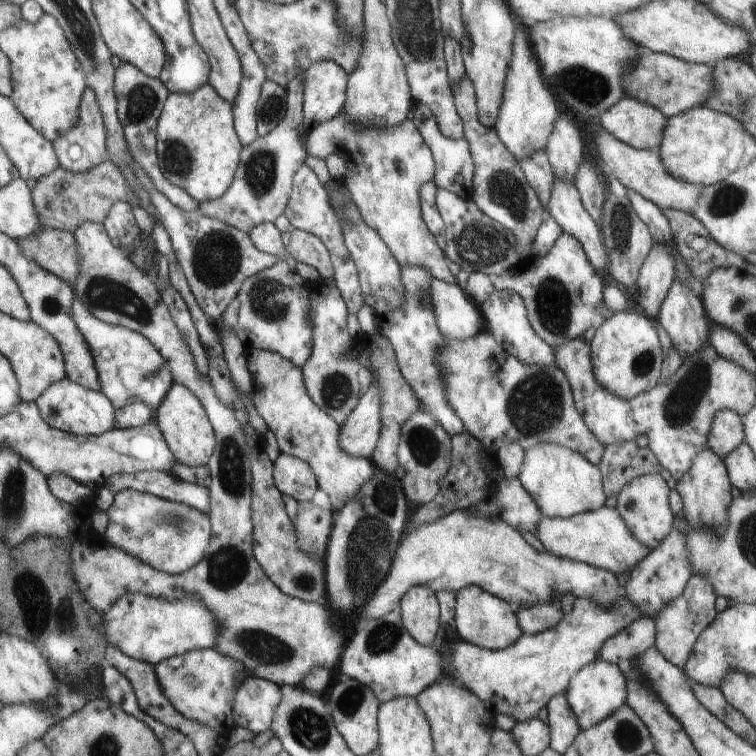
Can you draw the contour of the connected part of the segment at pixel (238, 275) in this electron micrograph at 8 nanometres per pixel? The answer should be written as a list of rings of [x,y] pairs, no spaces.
[[[135,162],[135,166],[137,166],[139,180],[147,186],[147,190],[151,194],[151,202],[157,208],[159,218],[161,218],[167,234],[171,236],[175,256],[183,268],[183,274],[191,286],[191,290],[193,290],[193,296],[195,296],[199,308],[207,314],[207,318],[211,322],[219,324],[229,302],[237,298],[237,294],[241,290],[239,286],[243,284],[245,278],[249,278],[261,270],[273,266],[275,262],[283,260],[283,254],[291,254],[295,262],[303,262],[303,264],[313,266],[321,274],[321,280],[333,280],[335,278],[331,254],[329,254],[327,246],[321,242],[321,238],[317,238],[315,234],[309,234],[303,230],[293,230],[291,240],[281,254],[277,254],[277,256],[265,254],[265,252],[255,248],[255,244],[247,232],[241,232],[241,230],[221,222],[221,220],[203,216],[199,210],[185,212],[183,208],[175,206],[165,194],[155,190],[151,178],[145,174],[145,170],[137,162]]]

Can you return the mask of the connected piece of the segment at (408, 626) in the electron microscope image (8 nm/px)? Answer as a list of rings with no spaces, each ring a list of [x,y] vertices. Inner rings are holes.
[[[415,586],[401,598],[403,630],[409,632],[419,644],[431,648],[439,634],[439,600],[433,590]]]

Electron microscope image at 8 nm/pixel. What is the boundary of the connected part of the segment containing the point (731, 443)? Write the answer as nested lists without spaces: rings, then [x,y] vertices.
[[[723,410],[715,414],[713,428],[709,432],[707,448],[721,458],[727,458],[735,448],[745,444],[745,424],[743,416],[733,410]]]

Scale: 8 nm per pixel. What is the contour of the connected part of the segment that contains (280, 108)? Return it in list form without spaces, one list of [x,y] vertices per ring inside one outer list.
[[[263,82],[261,96],[257,102],[257,134],[259,138],[267,136],[279,122],[283,122],[283,116],[287,114],[287,90],[277,82]]]

